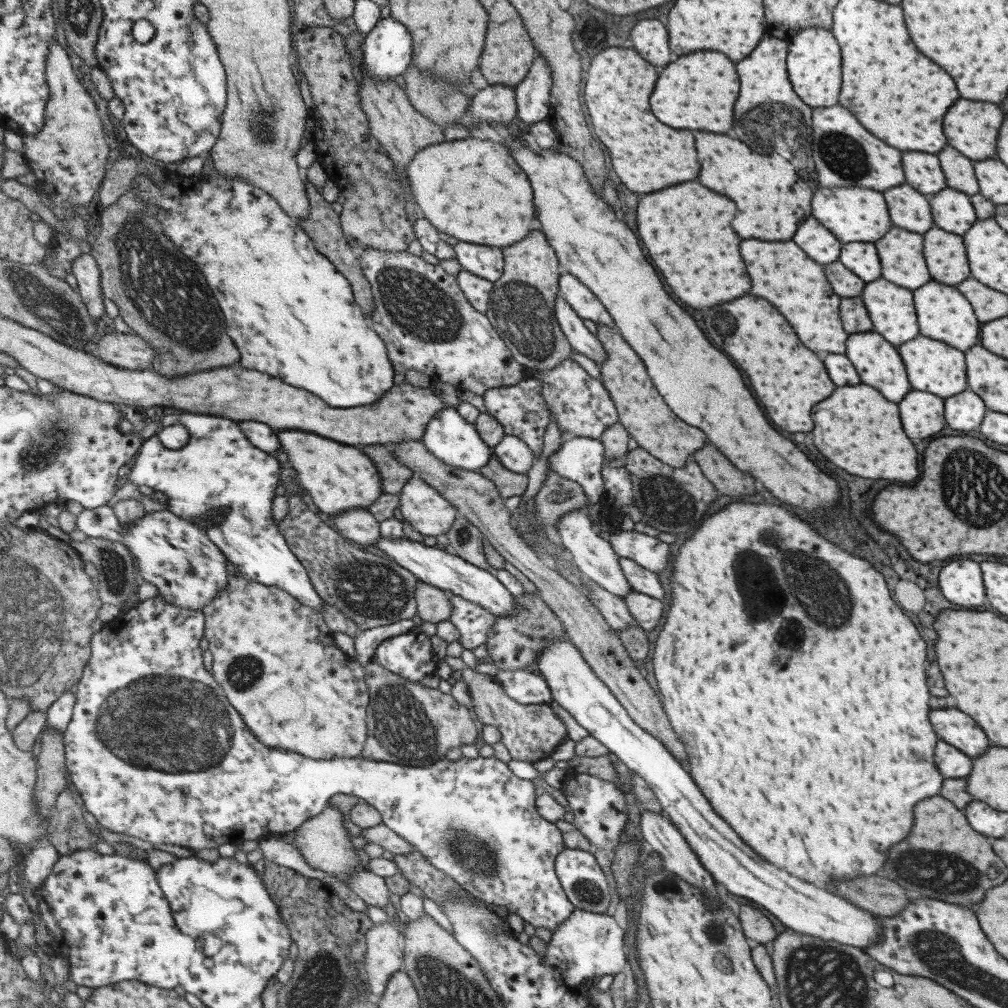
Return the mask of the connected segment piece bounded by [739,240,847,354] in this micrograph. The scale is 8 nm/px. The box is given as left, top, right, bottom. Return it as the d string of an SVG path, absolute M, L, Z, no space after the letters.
M743 240L739 244L739 254L747 266L751 278L749 294L759 296L773 304L779 314L791 324L799 342L811 352L829 352L843 354L847 334L839 322L839 296L829 288L823 268L807 258L791 240L779 242L761 242L761 240Z

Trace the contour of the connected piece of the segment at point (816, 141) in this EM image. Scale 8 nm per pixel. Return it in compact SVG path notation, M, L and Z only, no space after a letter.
M841 106L831 108L813 108L813 142L811 142L811 158L817 172L817 180L821 186L861 186L871 188L877 192L883 192L887 188L903 184L903 172L901 172L901 152L895 148L889 148L875 136L871 136L857 120Z

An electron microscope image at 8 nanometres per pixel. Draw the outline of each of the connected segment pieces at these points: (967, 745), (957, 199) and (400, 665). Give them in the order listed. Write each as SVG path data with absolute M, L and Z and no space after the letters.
M929 710L927 720L933 732L943 742L961 750L967 756L977 756L987 748L987 738L981 728L963 712L951 710Z
M951 188L933 194L929 198L929 206L935 226L945 232L953 232L957 236L963 236L969 224L976 221L970 196L963 192L955 192Z
M416 630L384 640L377 647L374 660L413 682L435 674L441 662L433 653L431 638Z

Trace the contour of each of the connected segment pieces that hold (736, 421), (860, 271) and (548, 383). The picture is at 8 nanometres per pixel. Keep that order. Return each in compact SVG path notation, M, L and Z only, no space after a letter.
M521 141L519 148L511 152L515 152L515 160L519 160L523 168L527 168L527 176L531 176L531 184L535 184L535 204L539 204L539 226L547 244L553 249L562 271L577 278L581 284L585 284L605 307L621 338L643 360L647 376L651 378L657 392L663 396L669 410L689 426L699 428L707 436L707 440L727 460L731 460L731 464L735 464L737 470L749 472L751 476L759 478L761 484L777 500L825 518L827 510L837 500L839 488L835 480L823 474L813 462L805 458L801 450L797 450L789 440L779 436L767 424L751 392L745 388L739 372L719 350L715 350L705 340L701 330L695 326L693 318L669 298L669 294L663 290L659 276L655 274L651 264L647 264L647 260L643 258L643 252L637 244L635 234L625 226L625 222L617 220L615 212L603 200L597 200L579 164L553 148L545 149L541 156L533 154L525 141Z
M843 244L837 260L863 282L879 278L879 260L873 244Z
M570 358L562 360L557 367L546 371L524 368L525 377L540 382L540 395L548 412L562 435L598 439L612 424L618 423L616 408L600 379L589 376Z

